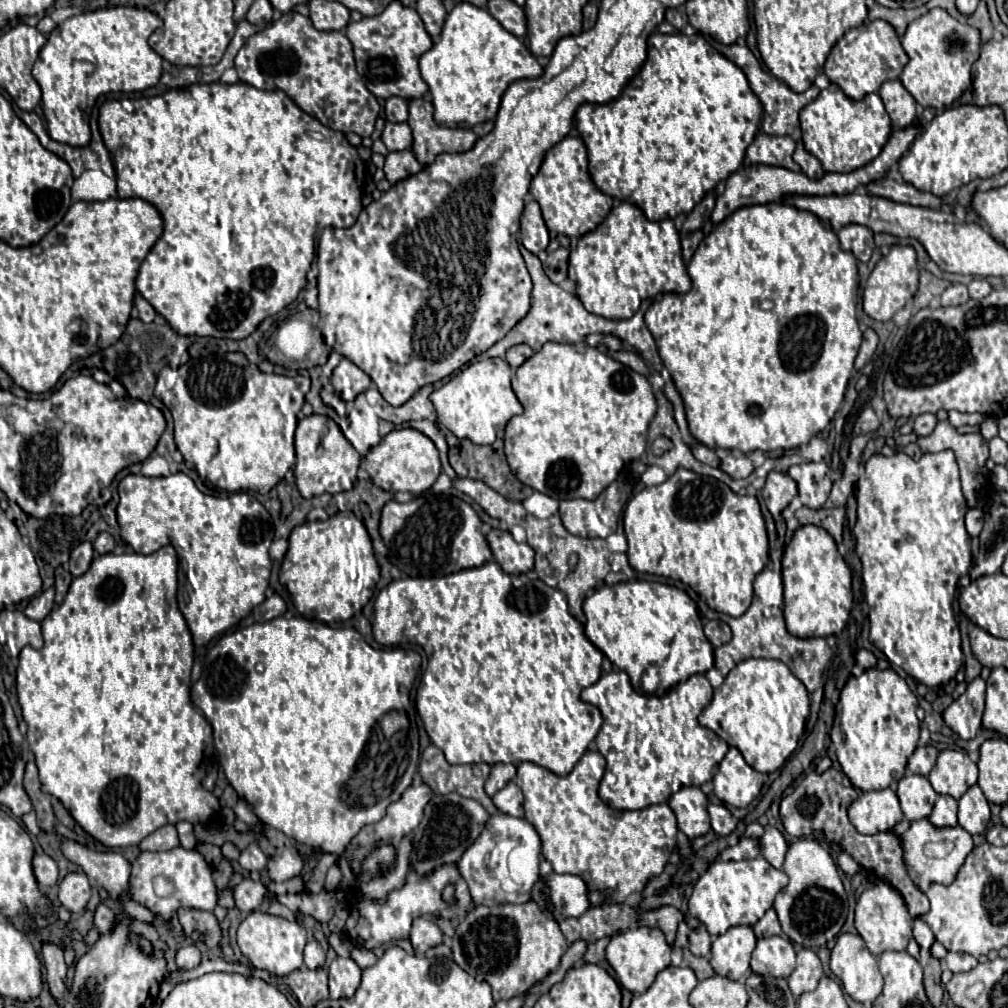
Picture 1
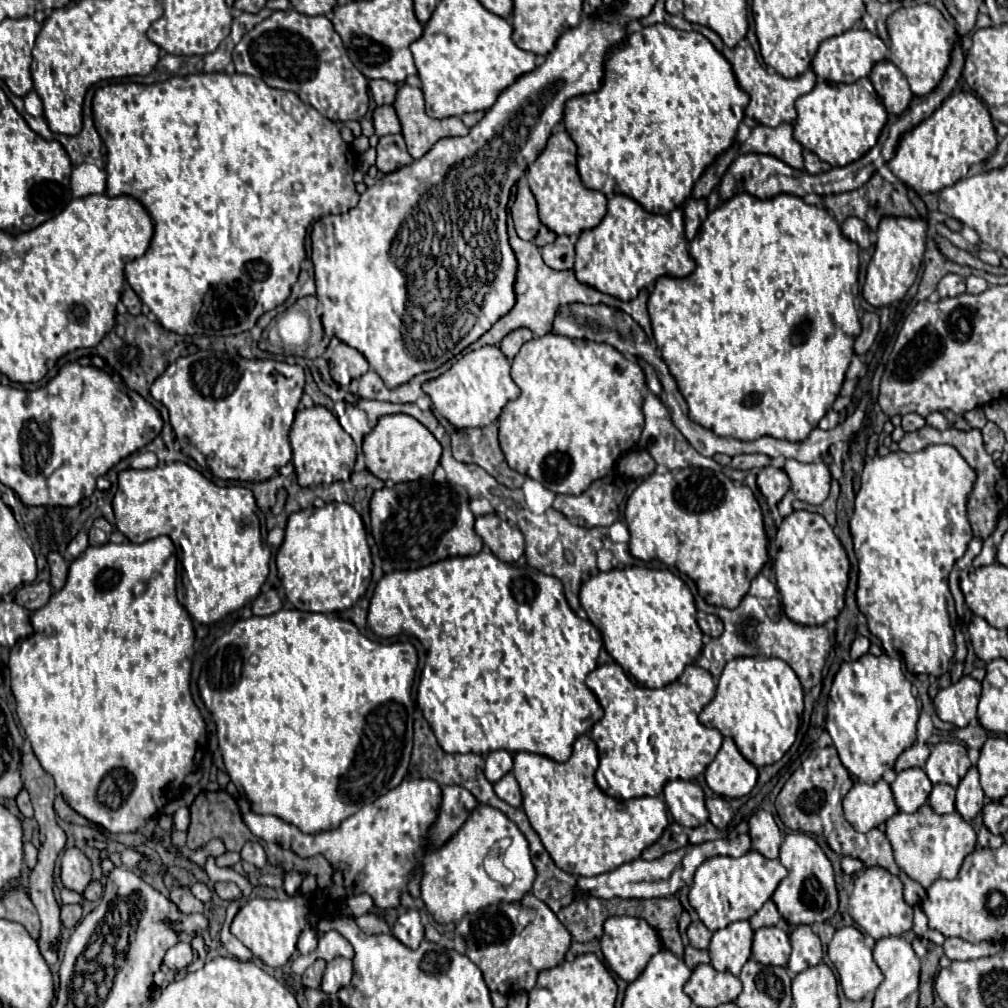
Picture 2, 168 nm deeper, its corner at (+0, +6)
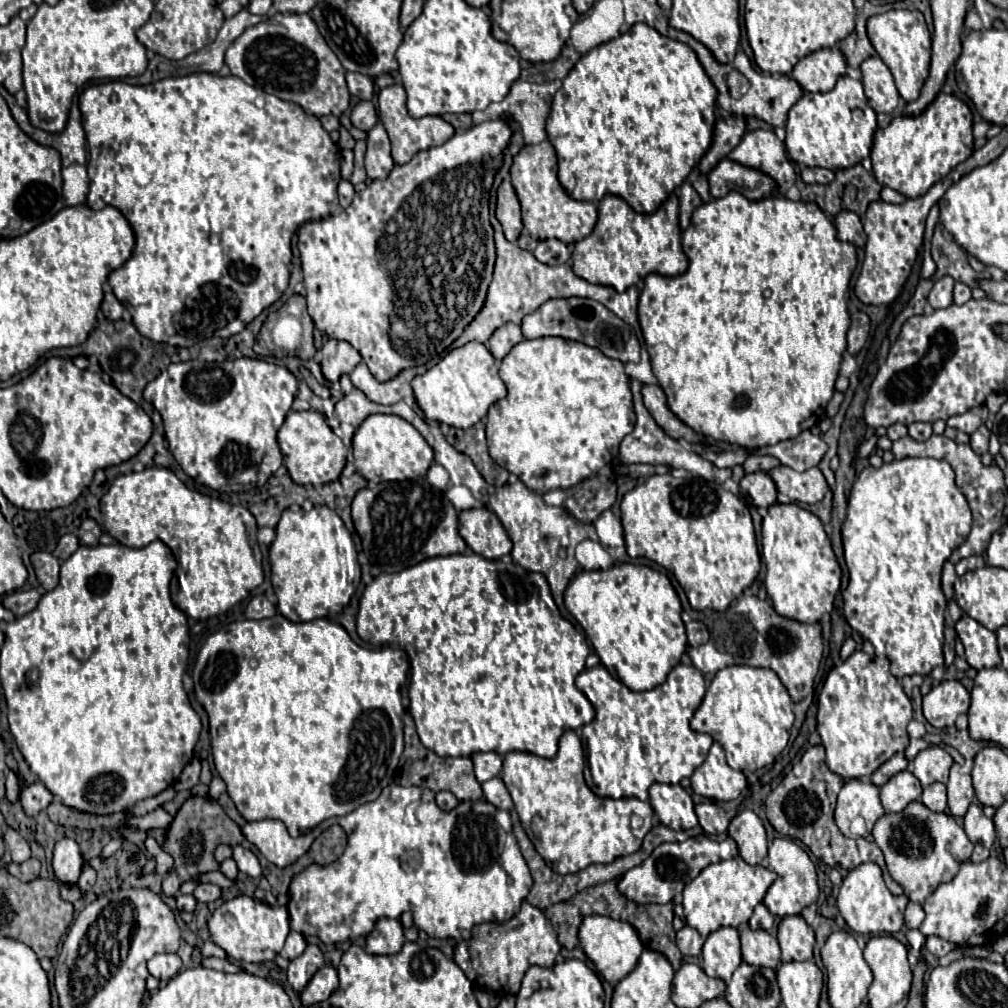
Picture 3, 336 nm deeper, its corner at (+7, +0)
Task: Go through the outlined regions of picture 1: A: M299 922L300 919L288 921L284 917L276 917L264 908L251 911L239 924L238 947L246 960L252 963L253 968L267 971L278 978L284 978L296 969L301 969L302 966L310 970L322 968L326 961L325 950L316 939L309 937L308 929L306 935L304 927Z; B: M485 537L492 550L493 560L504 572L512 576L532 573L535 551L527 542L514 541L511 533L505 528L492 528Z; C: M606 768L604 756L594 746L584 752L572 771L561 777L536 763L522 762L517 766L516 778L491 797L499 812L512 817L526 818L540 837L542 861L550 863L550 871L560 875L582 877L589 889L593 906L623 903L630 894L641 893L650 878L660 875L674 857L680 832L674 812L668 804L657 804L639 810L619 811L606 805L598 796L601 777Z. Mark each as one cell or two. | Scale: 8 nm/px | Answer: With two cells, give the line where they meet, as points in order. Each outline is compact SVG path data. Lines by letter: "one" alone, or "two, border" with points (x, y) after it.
A: two, border (309, 937), (302, 949), (302, 963), (304, 965)
B: one
C: two, border (513, 780), (523, 796), (521, 804), (525, 817)

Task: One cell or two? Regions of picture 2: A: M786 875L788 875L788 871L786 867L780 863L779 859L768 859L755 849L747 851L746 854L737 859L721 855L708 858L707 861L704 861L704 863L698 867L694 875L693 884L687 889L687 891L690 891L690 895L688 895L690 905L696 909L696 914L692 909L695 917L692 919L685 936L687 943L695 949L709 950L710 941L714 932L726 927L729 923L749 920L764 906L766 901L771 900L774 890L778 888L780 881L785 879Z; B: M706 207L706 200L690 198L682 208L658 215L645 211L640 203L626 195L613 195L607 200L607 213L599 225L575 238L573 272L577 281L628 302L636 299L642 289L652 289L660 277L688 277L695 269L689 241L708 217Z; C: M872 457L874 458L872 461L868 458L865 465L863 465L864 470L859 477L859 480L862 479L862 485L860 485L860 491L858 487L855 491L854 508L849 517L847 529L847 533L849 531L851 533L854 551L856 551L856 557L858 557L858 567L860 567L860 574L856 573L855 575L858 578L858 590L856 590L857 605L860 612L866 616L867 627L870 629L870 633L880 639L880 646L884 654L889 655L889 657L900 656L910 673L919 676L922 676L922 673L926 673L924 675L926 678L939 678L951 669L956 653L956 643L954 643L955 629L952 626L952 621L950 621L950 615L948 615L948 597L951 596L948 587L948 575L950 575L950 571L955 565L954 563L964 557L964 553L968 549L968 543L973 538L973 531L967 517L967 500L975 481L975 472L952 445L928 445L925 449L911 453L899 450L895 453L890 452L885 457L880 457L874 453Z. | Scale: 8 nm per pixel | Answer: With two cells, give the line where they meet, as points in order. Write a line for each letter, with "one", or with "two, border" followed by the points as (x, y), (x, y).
A: two, border (695, 917), (704, 925), (712, 934)
B: two, border (682, 208), (683, 230), (685, 239), (688, 242)
C: one

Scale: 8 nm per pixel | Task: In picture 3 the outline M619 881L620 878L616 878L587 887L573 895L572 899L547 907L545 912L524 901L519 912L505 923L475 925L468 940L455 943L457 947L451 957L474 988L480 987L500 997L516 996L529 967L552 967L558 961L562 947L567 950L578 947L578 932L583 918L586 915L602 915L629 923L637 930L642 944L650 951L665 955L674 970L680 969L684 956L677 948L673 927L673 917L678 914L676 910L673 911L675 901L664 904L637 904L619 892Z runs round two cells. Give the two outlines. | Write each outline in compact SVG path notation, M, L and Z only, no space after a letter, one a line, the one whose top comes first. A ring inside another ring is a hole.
M620 878L611 879L605 883L598 883L596 886L585 888L583 891L573 895L572 899L562 903L555 903L552 907L545 909L544 915L551 922L558 943L567 950L578 947L578 932L581 921L586 915L602 915L611 919L626 921L634 929L637 930L640 941L650 951L657 951L668 959L674 970L678 970L684 962L684 956L676 945L676 932L673 927L673 917L677 915L677 911L673 911L675 901L664 904L637 904L637 902L629 900L619 892L618 884Z
M524 901L519 912L505 923L477 924L468 940L457 941L455 945L455 954L452 953L451 957L472 986L491 991L500 997L516 996L527 969L532 965L552 967L558 961L562 948L544 912L528 901Z

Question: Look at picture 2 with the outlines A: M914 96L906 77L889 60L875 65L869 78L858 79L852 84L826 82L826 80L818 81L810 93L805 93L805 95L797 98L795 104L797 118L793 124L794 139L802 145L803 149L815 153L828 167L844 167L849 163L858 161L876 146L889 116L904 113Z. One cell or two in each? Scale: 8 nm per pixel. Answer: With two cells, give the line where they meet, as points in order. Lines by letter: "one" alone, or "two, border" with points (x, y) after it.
A: two, border (869, 77), (876, 95), (889, 115)

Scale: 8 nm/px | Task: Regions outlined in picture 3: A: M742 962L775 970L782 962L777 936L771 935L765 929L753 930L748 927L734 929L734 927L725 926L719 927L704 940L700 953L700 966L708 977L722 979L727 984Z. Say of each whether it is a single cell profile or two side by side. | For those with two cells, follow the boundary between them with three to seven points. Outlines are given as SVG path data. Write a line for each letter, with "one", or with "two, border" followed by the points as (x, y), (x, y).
A: two, border (740, 929), (739, 946), (742, 961)

